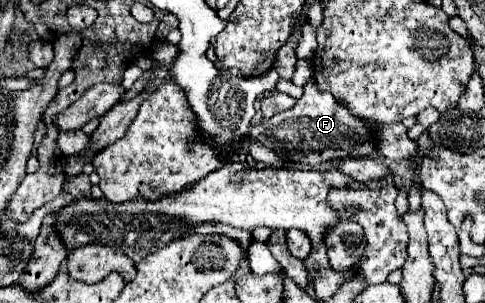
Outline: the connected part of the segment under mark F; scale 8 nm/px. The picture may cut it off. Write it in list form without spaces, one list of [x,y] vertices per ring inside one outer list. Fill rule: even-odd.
[[[310,78],[304,84],[304,96],[294,104],[294,108],[252,126],[250,138],[262,142],[266,148],[290,158],[292,162],[304,162],[306,166],[314,168],[318,164],[342,160],[346,156],[372,156],[378,150],[374,136],[376,126],[378,122],[362,120],[348,112],[346,104],[322,92]],[[358,136],[362,136],[362,144],[356,144]]]

